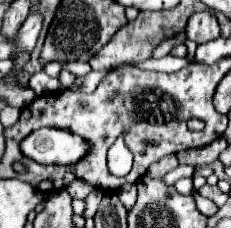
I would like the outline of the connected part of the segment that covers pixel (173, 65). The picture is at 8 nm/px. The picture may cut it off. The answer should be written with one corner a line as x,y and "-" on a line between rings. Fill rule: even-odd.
165,56
165,58
161,58
161,60
146,60
144,62
139,63
139,68
145,68
145,70
157,70
157,72
167,72
167,74
171,74
171,72
177,72
177,70
181,70
183,66
187,66
189,62
185,60
185,58
175,58
175,56

